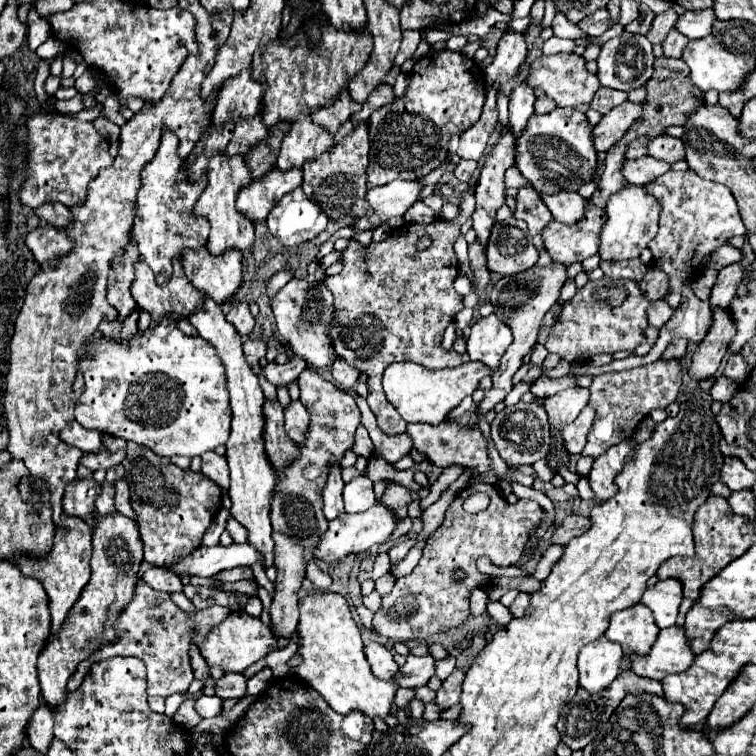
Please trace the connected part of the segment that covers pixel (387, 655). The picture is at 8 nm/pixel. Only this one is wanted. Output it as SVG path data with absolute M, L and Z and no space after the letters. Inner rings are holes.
M370 642L368 646L364 646L364 654L366 660L370 664L370 670L376 678L380 680L390 680L396 672L398 672L398 664L392 658L392 652L376 642Z

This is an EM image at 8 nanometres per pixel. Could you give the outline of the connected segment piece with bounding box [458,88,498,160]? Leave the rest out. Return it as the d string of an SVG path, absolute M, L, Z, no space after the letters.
M488 88L486 92L486 102L480 120L468 128L460 136L460 146L458 146L458 156L464 160L478 160L488 144L490 134L494 132L494 126L498 122L498 110L496 110L496 90Z

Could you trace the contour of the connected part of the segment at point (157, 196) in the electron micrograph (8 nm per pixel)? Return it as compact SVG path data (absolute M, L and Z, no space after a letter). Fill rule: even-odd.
M162 128L160 148L142 170L142 188L138 192L138 208L134 216L132 238L138 244L142 260L156 272L158 284L164 284L172 272L172 258L186 248L202 248L208 240L210 224L202 216L194 216L194 204L208 186L206 174L198 182L190 182L184 172L184 160L178 156L178 136Z

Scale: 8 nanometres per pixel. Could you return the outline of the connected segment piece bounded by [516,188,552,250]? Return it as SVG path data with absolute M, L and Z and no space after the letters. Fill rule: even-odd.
M520 188L516 196L516 218L524 220L528 224L528 230L534 238L534 244L538 250L544 248L542 242L542 228L552 220L550 210L546 204L542 204L540 194L534 188Z

